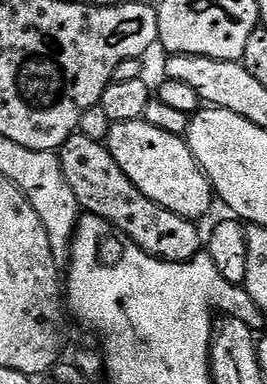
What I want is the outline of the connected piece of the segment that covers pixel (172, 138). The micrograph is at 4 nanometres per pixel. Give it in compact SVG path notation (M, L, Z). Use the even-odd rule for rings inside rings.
M143 120L116 121L111 124L110 133L106 136L104 144L116 159L116 163L120 163L120 171L124 171L124 175L128 175L128 179L136 183L139 191L148 195L148 199L160 203L160 207L181 217L199 219L198 217L209 211L210 204L215 204L216 194L210 187L210 180L204 175L200 163L196 163L185 136L177 137L168 131L160 131L160 127L152 127Z

